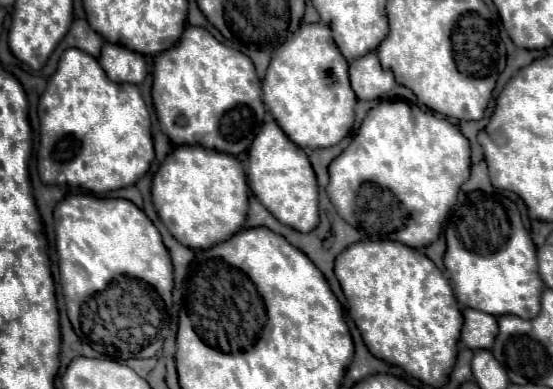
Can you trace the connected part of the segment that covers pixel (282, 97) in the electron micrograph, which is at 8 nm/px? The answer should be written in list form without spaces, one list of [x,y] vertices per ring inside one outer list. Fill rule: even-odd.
[[[301,25],[291,39],[273,51],[263,79],[263,103],[283,133],[301,149],[331,147],[349,133],[357,97],[349,85],[347,61],[337,49],[327,25]]]

